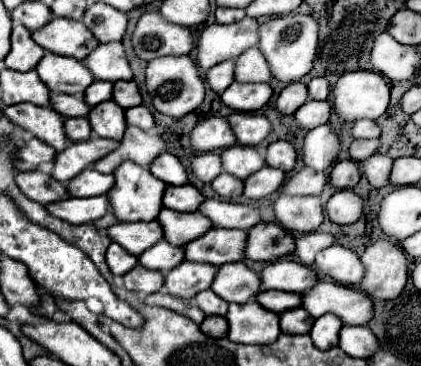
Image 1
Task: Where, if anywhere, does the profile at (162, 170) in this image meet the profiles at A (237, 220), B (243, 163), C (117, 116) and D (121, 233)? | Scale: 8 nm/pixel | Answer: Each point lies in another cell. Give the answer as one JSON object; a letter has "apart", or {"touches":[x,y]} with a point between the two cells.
{"A":"apart","B":"apart","C":"apart","D":"apart"}

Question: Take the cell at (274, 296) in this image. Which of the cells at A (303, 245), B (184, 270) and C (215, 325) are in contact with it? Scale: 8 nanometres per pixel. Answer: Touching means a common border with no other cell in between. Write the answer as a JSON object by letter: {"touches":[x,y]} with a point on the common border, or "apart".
{"A":"apart","B":"apart","C":"apart"}

